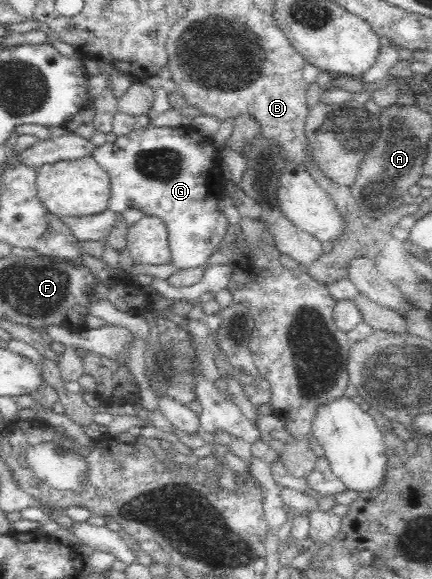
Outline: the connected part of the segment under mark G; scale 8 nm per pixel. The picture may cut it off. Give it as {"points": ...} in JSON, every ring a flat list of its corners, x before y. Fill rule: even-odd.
{"points":[[149,123,129,135,117,137,115,143,106,143,92,153,92,157,107,172,110,179,110,195,107,210,116,214,129,207,141,210,144,215,165,222,171,265,177,269,193,268,207,261,211,251,217,247,228,229,227,218,219,211,218,201,224,195,222,178,219,176,220,151,214,147,211,137,201,136,190,126,154,126]]}

